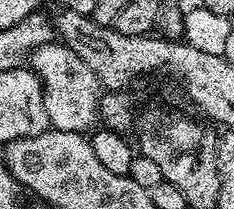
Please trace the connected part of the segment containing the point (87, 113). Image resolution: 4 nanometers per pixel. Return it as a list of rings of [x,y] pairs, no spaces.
[[[62,42],[42,44],[30,53],[29,67],[43,83],[45,110],[49,114],[50,127],[84,134],[96,127],[101,85],[93,70],[89,70],[89,66],[85,66],[85,62],[81,62],[81,58],[77,58],[71,48]]]

